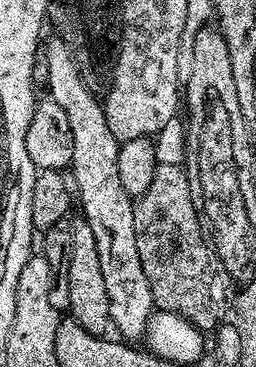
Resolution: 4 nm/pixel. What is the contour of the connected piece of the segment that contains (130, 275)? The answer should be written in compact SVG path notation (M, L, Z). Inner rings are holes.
M54 34L48 36L41 54L49 62L49 70L45 74L49 98L65 110L69 120L72 136L69 176L77 193L78 207L79 204L83 207L82 219L89 222L89 230L93 230L93 242L97 242L97 255L101 261L105 290L109 294L109 314L114 331L124 341L135 342L138 336L140 339L146 333L155 303L149 290L149 278L145 278L145 270L141 270L141 254L137 254L133 198L122 188L118 174L121 141L113 138L105 122L100 97L85 86L77 70L77 62L73 62L73 54L69 54L65 42L61 42L61 38Z

